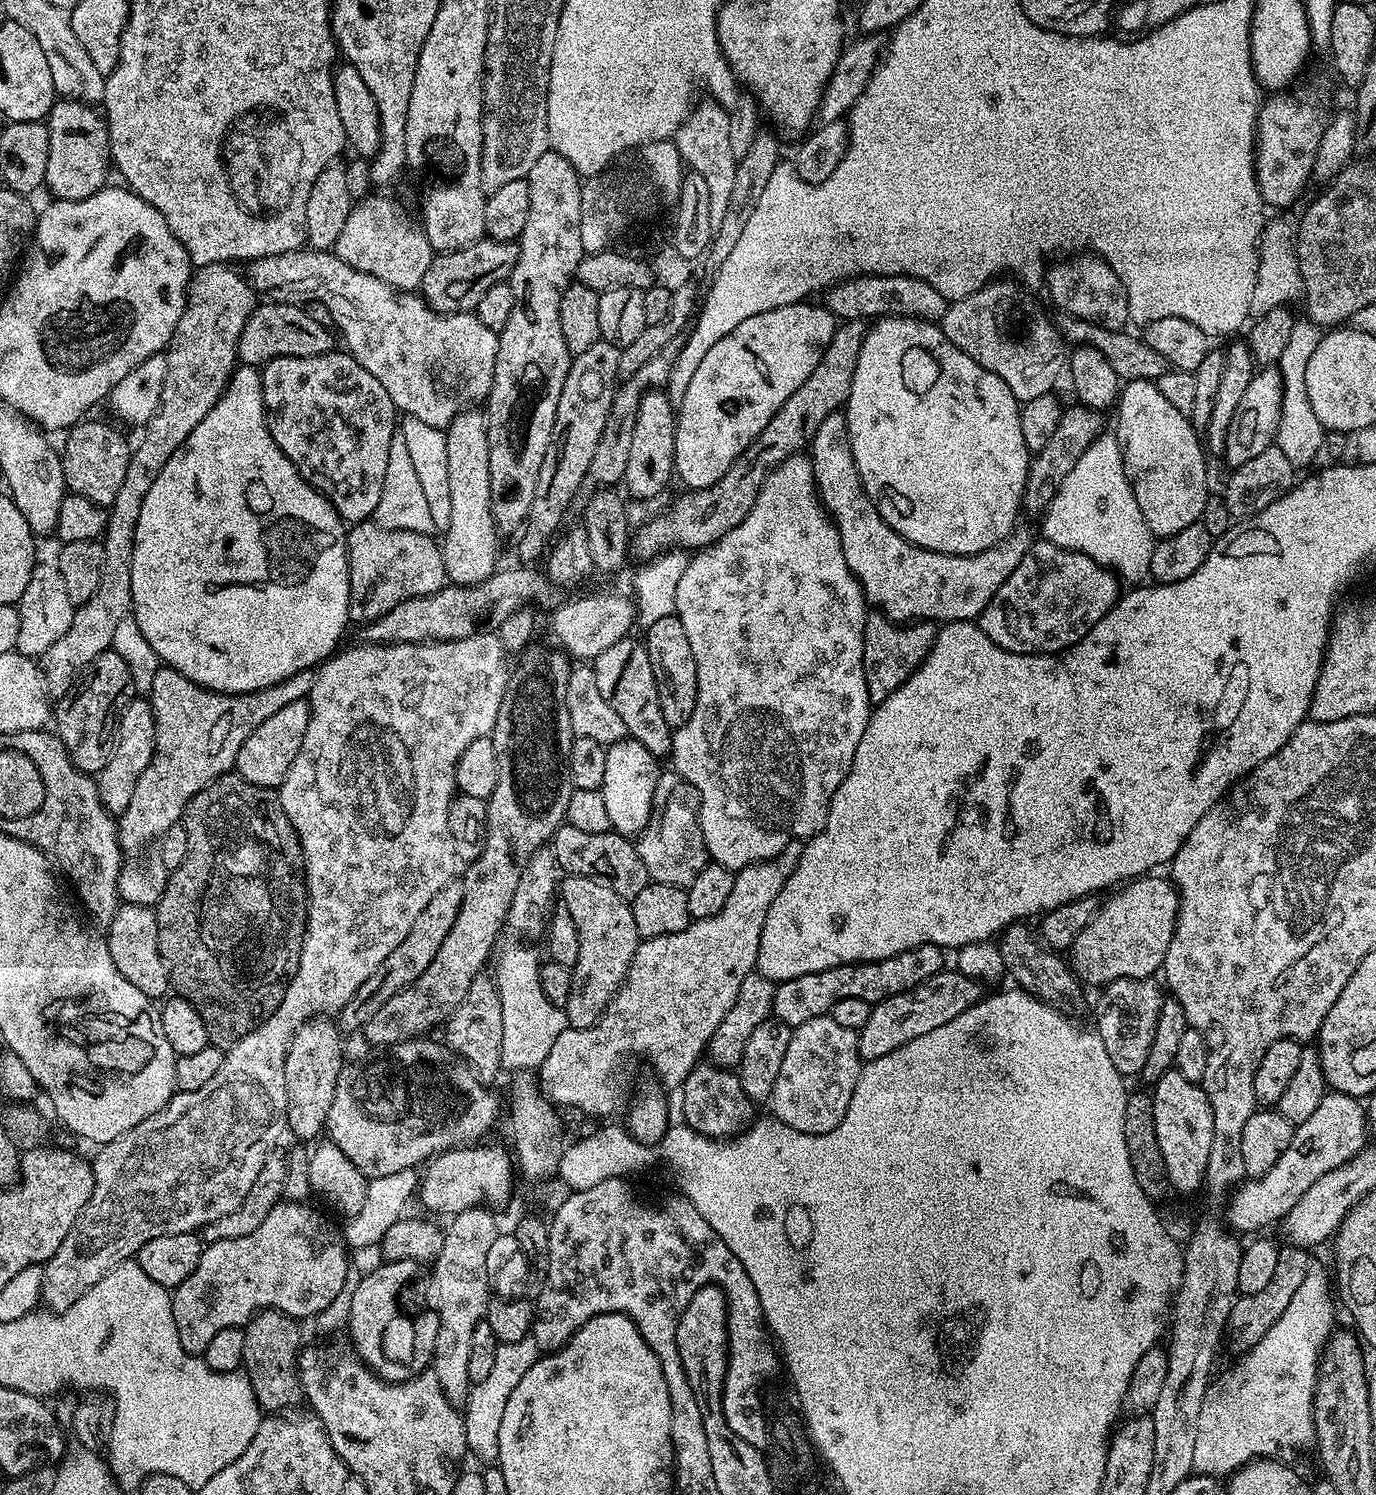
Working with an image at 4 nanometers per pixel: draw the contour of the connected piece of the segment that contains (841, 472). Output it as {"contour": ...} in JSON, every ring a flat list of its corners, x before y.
{"contour":[[837,410,822,418,822,426,818,426,810,441,810,459,820,501,836,525,842,554,846,554,846,564,856,575,865,601,897,624,921,620,975,621,990,598,998,594,1002,582,1018,570,1018,562,1026,558,1026,550,1038,539,1037,529,1035,532,1032,528,1017,526,994,546,969,556,951,556,911,544,884,521,866,494,854,462,848,418,843,411]]}

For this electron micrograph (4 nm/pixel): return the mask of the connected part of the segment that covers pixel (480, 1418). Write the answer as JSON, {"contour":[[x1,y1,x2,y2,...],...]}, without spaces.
{"contour":[[530,1334,521,1341,500,1343,498,1355,494,1357,492,1372,482,1382,469,1387,468,1399,462,1404,462,1415,466,1426,468,1451,473,1457,476,1455,480,1460,488,1460,484,1462,499,1461,498,1429,502,1426,502,1410,506,1410,506,1402,510,1402,510,1394,518,1386,518,1381,541,1355,542,1350]]}

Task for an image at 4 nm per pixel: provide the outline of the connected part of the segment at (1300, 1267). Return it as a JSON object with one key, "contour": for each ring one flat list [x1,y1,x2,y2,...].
{"contour":[[1285,1243,1280,1247,1278,1266,1270,1278,1270,1283,1257,1292,1237,1295,1228,1319,1230,1331,1226,1336,1227,1343,1232,1343,1234,1347,1240,1349,1240,1352,1247,1351,1264,1337,1266,1330,1270,1330,1270,1326,1274,1326,1274,1322,1278,1322,1278,1318,1282,1318,1286,1306,1290,1306,1295,1292,1299,1289,1303,1279,1306,1278,1310,1267,1308,1255,1310,1255,1309,1249,1302,1248,1298,1244]]}

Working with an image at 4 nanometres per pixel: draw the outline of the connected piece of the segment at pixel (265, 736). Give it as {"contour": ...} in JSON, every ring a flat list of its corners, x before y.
{"contour":[[307,699,290,702,290,706,282,706,246,742,242,742,242,750,238,750,235,771,246,782,263,788,279,789,280,783,286,778,298,750,302,746,302,738,306,738,306,726,310,726,310,706]]}

